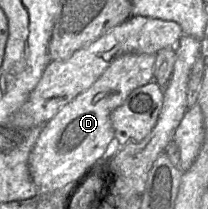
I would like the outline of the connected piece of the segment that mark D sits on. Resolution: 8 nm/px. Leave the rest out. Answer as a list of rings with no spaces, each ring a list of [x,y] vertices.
[[[144,53],[118,56],[89,89],[61,108],[43,126],[28,158],[31,178],[40,192],[62,190],[109,155],[114,138],[110,115],[134,89],[153,80],[155,58],[156,54]]]

